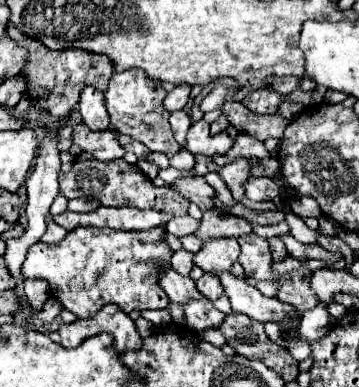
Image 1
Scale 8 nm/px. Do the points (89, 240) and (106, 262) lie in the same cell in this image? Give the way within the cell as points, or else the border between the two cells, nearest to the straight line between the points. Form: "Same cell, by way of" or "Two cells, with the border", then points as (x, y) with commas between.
Same cell, by way of (100, 251)

